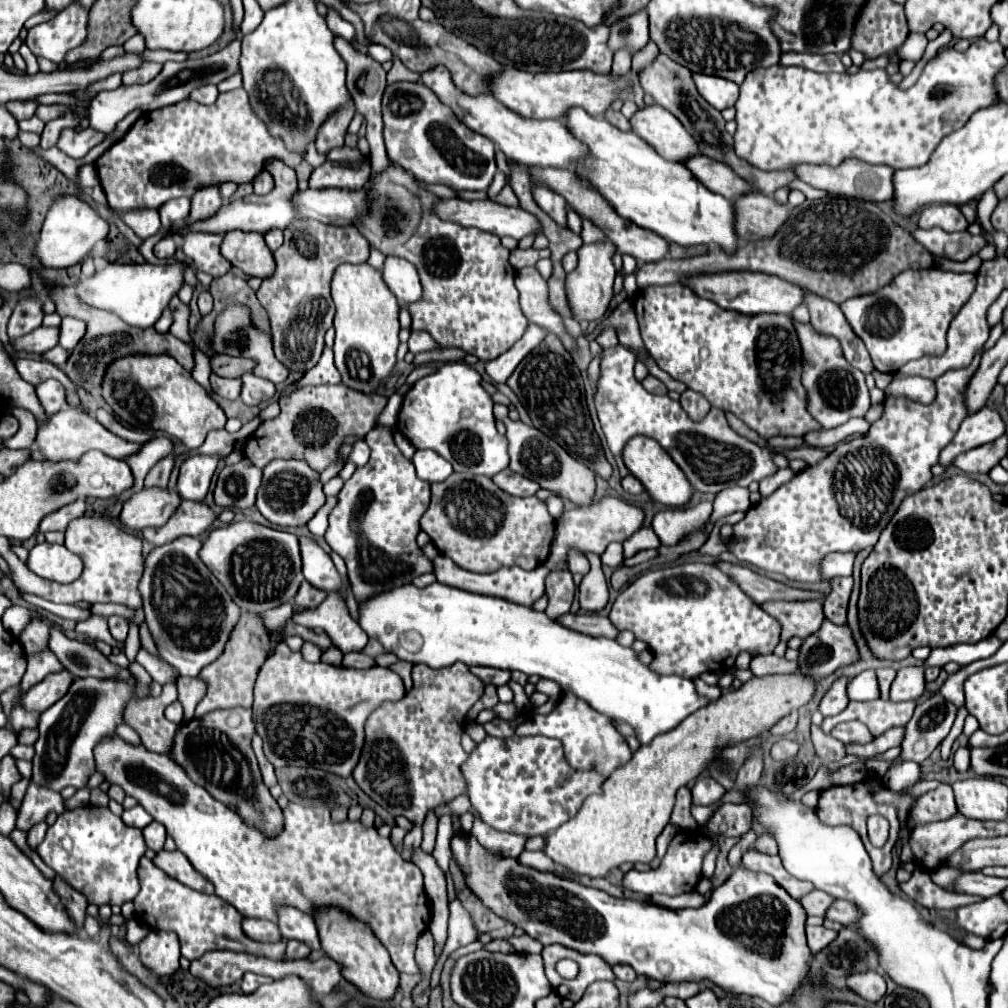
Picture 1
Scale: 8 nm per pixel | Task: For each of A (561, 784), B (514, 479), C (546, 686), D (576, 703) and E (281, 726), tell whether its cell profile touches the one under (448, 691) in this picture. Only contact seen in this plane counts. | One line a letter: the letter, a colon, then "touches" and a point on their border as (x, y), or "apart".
A: touches (462, 773)
B: apart
C: apart
D: apart
E: touches (365, 729)

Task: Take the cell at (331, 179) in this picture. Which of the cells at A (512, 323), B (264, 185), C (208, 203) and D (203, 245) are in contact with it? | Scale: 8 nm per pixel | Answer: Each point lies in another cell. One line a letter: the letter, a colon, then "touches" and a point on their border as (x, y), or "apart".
A: touches (367, 181)
B: apart
C: apart
D: apart

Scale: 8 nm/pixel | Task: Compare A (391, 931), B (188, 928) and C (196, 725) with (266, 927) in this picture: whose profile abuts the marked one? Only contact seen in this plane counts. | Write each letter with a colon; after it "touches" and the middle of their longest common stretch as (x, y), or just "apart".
A: touches (262, 919)
B: touches (255, 939)
C: apart

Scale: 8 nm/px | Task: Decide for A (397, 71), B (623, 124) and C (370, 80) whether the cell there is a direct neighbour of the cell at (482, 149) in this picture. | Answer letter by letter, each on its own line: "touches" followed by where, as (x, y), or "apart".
A: touches (404, 80)
B: apart
C: touches (383, 125)

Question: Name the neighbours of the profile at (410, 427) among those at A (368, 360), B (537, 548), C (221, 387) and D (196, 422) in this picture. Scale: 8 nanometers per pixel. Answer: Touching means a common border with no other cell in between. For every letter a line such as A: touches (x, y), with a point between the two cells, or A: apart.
A: apart
B: touches (472, 474)
C: apart
D: apart

